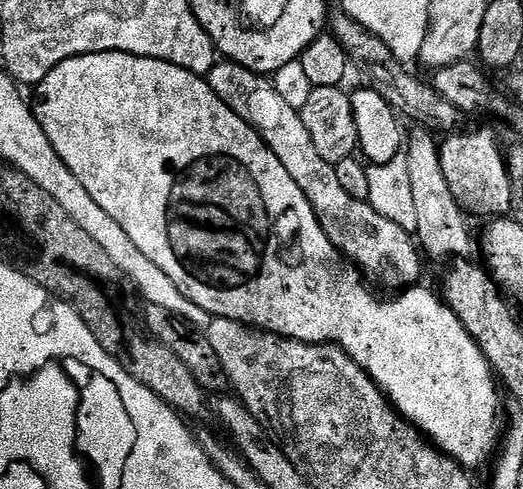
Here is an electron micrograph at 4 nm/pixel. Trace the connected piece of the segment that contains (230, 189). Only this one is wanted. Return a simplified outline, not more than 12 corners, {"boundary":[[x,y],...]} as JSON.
{"boundary":[[82,54],[34,87],[74,181],[193,304],[338,346],[471,472],[497,378],[379,299],[206,77]]}

